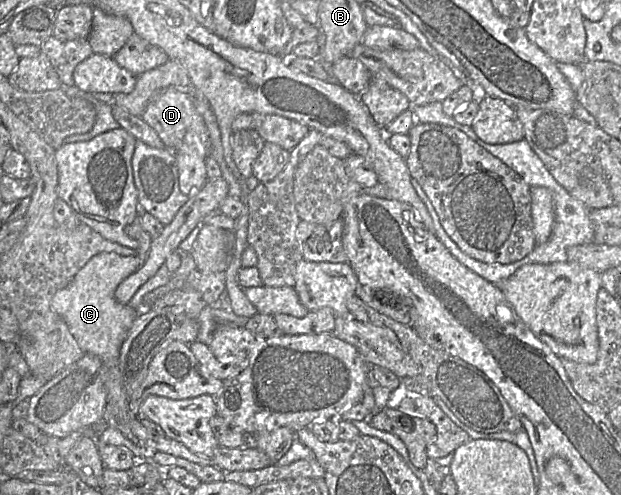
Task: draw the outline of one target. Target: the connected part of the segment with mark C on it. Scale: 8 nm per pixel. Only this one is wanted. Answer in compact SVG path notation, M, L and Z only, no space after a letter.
M101 252L93 256L64 288L58 290L50 299L51 309L66 323L80 349L84 353L98 356L107 366L106 404L113 405L129 425L133 434L147 449L161 451L188 459L201 465L212 465L208 456L193 453L184 444L166 435L156 436L149 433L141 424L138 416L129 411L130 397L125 391L122 375L118 368L121 345L138 316L138 310L129 304L121 304L115 298L117 286L142 265L137 256L122 256L115 252Z

